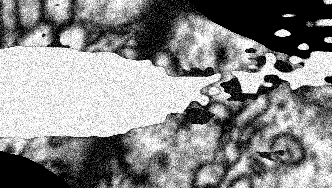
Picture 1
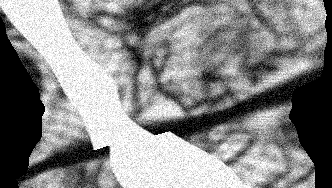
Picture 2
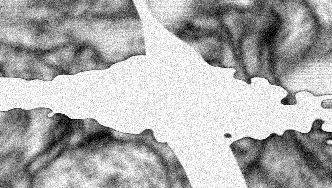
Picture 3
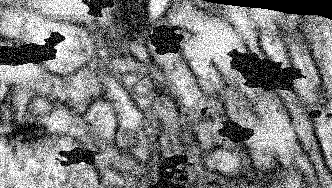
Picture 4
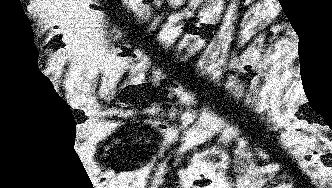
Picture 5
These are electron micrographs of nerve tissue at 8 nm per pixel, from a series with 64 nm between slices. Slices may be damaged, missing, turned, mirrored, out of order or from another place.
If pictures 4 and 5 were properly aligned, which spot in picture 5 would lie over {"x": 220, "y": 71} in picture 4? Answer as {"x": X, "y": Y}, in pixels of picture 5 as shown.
{"x": 113, "y": 36}

